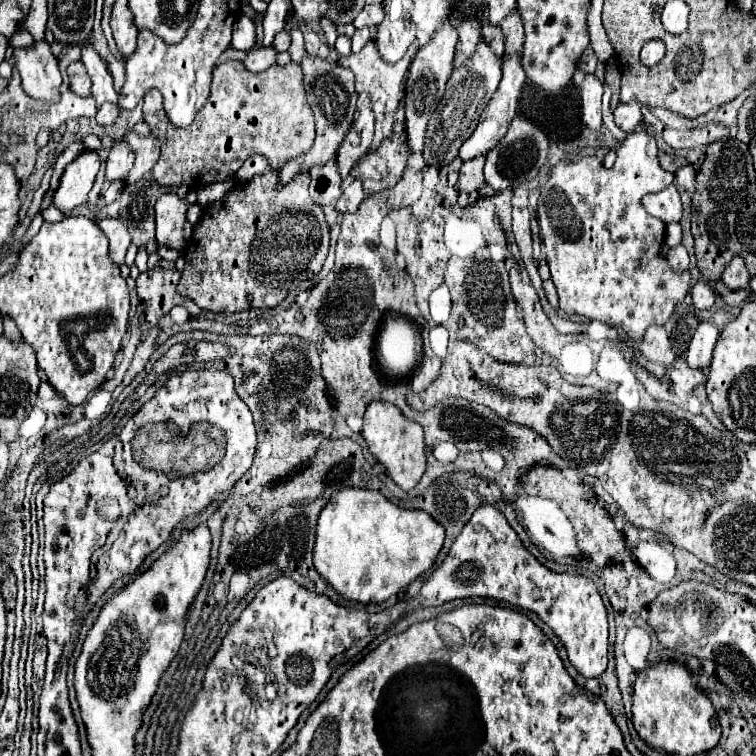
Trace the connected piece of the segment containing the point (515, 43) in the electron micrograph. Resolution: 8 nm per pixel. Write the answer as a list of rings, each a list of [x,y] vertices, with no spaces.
[[[512,12],[502,24],[502,32],[504,32],[504,56],[514,56],[522,52],[522,44],[524,44],[524,28],[522,28],[522,20],[518,20],[520,16],[516,12]]]

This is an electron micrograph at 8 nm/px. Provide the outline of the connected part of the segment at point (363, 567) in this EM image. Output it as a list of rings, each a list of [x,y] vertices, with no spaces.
[[[346,488],[334,492],[330,504],[320,512],[314,544],[314,566],[328,584],[346,600],[358,604],[382,604],[390,596],[408,588],[416,578],[426,574],[444,544],[444,528],[422,510],[404,510],[386,500],[380,492]]]

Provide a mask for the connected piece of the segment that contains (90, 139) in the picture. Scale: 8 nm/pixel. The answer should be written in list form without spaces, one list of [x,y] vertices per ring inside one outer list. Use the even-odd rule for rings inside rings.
[[[88,135],[83,140],[86,150],[96,150],[103,161],[107,160],[107,150],[101,146],[101,140],[96,135]]]

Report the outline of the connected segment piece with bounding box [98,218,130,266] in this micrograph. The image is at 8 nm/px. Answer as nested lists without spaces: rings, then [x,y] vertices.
[[[104,218],[104,220],[98,222],[98,226],[106,234],[106,238],[110,240],[110,254],[108,254],[110,260],[116,266],[122,266],[126,250],[130,246],[130,234],[128,234],[128,230],[122,226],[122,222],[118,222],[114,218]]]

